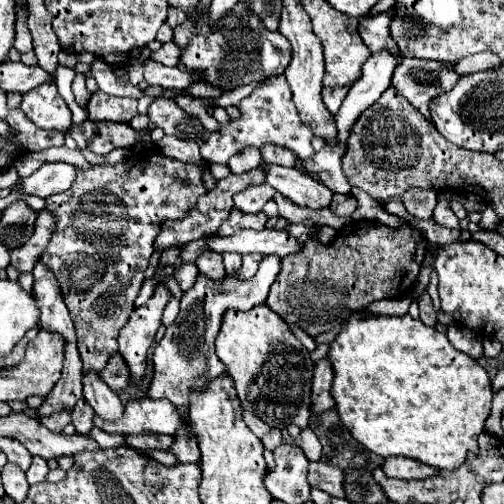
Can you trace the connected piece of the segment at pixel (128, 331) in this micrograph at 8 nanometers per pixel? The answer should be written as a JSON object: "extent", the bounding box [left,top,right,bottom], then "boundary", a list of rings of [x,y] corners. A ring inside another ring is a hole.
{"extent":[119,284,169,380],"boundary":[[[159,284],[153,296],[143,306],[135,308],[135,312],[131,312],[129,322],[119,332],[119,352],[125,358],[133,380],[143,378],[145,374],[145,354],[153,344],[157,328],[161,326],[161,314],[169,298],[169,288]]]}

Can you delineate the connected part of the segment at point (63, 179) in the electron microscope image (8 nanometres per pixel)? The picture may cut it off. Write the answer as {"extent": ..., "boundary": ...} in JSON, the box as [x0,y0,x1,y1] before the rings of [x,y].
{"extent":[15,162,77,198],"boundary":[[[63,162],[43,164],[31,176],[19,178],[15,186],[19,186],[23,194],[47,198],[51,194],[59,194],[59,192],[65,192],[67,188],[71,188],[71,184],[75,180],[75,172],[77,172],[77,168],[71,164],[63,164]]]}

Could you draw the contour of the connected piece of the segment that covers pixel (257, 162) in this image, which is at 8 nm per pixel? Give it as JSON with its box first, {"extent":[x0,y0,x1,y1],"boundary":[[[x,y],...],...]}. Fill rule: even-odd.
{"extent":[229,146,265,174],"boundary":[[[249,146],[249,148],[241,150],[239,154],[235,154],[235,156],[229,160],[229,170],[231,170],[233,174],[243,174],[243,170],[253,170],[253,168],[259,168],[261,164],[265,164],[261,158],[263,158],[263,156],[261,156],[259,148]]]}

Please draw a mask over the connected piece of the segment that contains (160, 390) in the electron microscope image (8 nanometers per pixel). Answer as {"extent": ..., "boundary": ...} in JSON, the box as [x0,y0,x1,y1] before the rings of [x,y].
{"extent":[145,256,279,408],"boundary":[[[263,256],[255,278],[249,282],[235,282],[233,278],[213,282],[211,278],[199,274],[195,286],[187,290],[181,298],[181,312],[177,320],[167,328],[165,336],[153,352],[153,378],[145,396],[151,400],[167,398],[177,408],[187,408],[191,394],[203,392],[209,380],[215,380],[225,374],[227,366],[215,354],[215,338],[225,310],[249,310],[257,304],[263,304],[267,300],[269,286],[275,282],[279,270],[279,256]]]}

